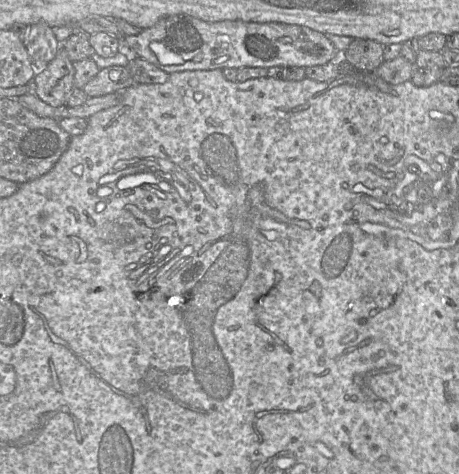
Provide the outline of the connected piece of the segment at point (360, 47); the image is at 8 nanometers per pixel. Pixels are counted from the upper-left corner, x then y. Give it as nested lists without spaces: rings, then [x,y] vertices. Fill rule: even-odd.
[[[355,38],[343,52],[343,59],[352,67],[352,71],[373,72],[384,62],[383,51],[384,45],[375,40]]]

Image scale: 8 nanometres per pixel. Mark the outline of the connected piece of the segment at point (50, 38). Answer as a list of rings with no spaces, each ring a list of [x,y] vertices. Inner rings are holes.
[[[44,22],[28,25],[28,34],[23,41],[34,69],[34,75],[41,73],[55,58],[61,48],[52,27]]]

